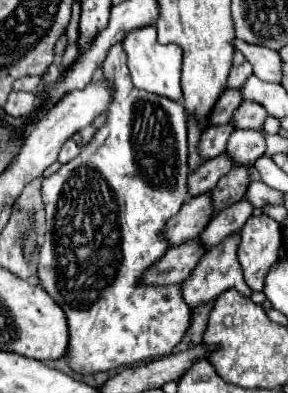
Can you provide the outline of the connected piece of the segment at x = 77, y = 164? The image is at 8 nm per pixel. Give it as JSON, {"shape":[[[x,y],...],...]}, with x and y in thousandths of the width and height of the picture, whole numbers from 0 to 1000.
{"shape":[[[420,109],[385,120],[385,130],[358,160],[358,191],[392,221],[392,257],[372,277],[365,318],[351,328],[337,328],[323,354],[281,379],[281,389],[253,410],[226,415],[198,440],[149,455],[149,517],[156,517],[156,537],[163,537],[163,588],[156,588],[156,613],[149,613],[142,644],[135,644],[135,705],[142,705],[149,735],[205,771],[205,781],[233,802],[233,822],[240,822],[240,878],[233,883],[240,888],[226,898],[226,913],[233,913],[240,934],[281,954],[378,944],[378,939],[406,939],[420,929],[490,924],[490,919],[510,919],[531,908],[566,908],[566,903],[594,898],[601,883],[628,868],[628,858],[656,837],[656,812],[663,812],[656,781],[635,771],[622,725],[580,725],[580,730],[483,730],[483,725],[469,725],[476,710],[497,700],[497,690],[510,690],[538,664],[552,664],[566,654],[566,644],[587,634],[587,618],[566,608],[566,578],[649,506],[649,293],[642,293],[642,277],[622,257],[594,257],[594,252],[552,247],[538,237],[503,237],[455,216],[455,196],[448,196],[448,176],[441,176],[441,140],[427,135]]]}

